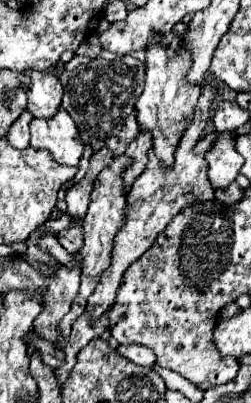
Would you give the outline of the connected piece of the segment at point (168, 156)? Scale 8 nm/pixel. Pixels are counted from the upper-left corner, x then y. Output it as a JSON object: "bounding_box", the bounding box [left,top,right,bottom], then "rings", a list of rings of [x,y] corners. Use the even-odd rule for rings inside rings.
{"bounding_box":[136,35,200,165],"rings":[[[152,35],[146,45],[146,77],[144,77],[144,91],[136,101],[138,123],[142,131],[152,131],[154,135],[154,151],[160,161],[166,165],[174,163],[174,151],[180,143],[180,135],[194,119],[196,101],[200,97],[200,85],[188,83],[186,73],[192,65],[188,51],[184,51],[184,43],[180,43],[174,51],[174,57],[168,57],[168,45],[162,43],[160,35]]]}

